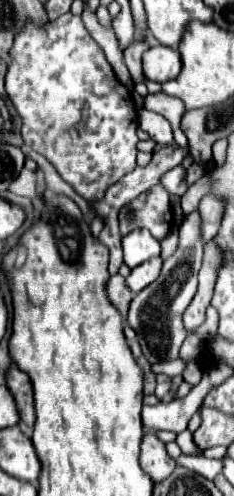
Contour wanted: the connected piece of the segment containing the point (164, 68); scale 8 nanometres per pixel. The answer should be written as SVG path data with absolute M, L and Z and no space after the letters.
M164 45L150 47L142 55L142 63L144 63L144 75L156 83L166 83L166 81L174 79L182 67L180 53L172 47L164 47Z

